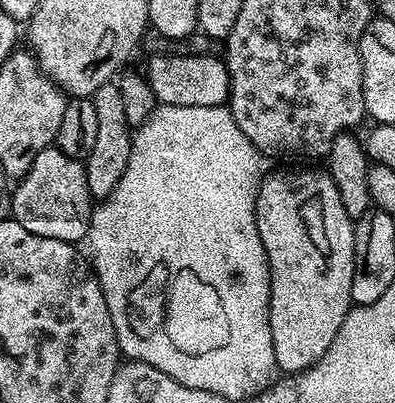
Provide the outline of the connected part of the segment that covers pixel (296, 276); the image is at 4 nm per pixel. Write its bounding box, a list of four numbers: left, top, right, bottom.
[256,170,354,373]

